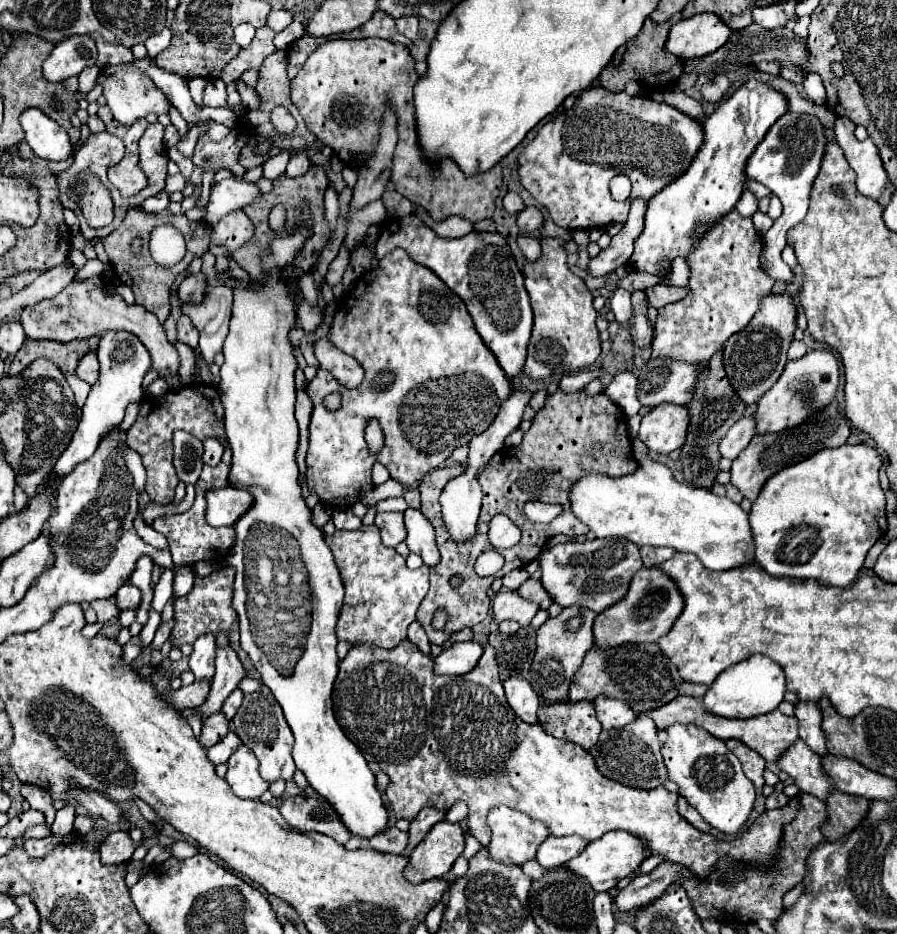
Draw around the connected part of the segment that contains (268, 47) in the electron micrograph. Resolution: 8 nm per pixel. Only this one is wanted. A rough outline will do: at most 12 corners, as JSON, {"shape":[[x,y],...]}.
{"shape":[[268,27],[256,31],[252,43],[240,49],[220,79],[232,83],[246,69],[260,69],[276,51],[276,33]]}

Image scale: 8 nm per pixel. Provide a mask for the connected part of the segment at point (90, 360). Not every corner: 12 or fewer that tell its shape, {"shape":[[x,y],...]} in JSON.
{"shape":[[88,351],[76,367],[76,375],[94,385],[100,377],[100,363]]}

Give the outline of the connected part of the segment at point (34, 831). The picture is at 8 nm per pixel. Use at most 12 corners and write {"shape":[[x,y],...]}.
{"shape":[[50,823],[28,827],[24,839],[28,837],[48,837],[52,835]]}

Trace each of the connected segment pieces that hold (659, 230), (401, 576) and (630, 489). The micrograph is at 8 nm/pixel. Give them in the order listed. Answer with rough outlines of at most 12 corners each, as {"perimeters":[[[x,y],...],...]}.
{"perimeters":[[[754,79],[704,121],[688,171],[648,201],[630,267],[666,281],[736,207],[786,97]],[[376,525],[326,535],[338,639],[392,649],[428,593]],[[648,455],[624,477],[572,483],[596,537],[694,553],[712,571],[754,561],[748,515],[678,483]]]}

